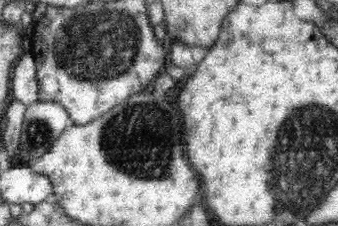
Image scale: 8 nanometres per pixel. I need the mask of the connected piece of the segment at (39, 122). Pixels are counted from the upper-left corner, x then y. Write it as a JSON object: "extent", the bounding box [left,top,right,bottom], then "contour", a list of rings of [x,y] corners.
{"extent":[21,102,72,157],"contour":[[[36,102],[27,106],[21,133],[21,151],[42,157],[72,125],[69,111],[61,103]]]}

